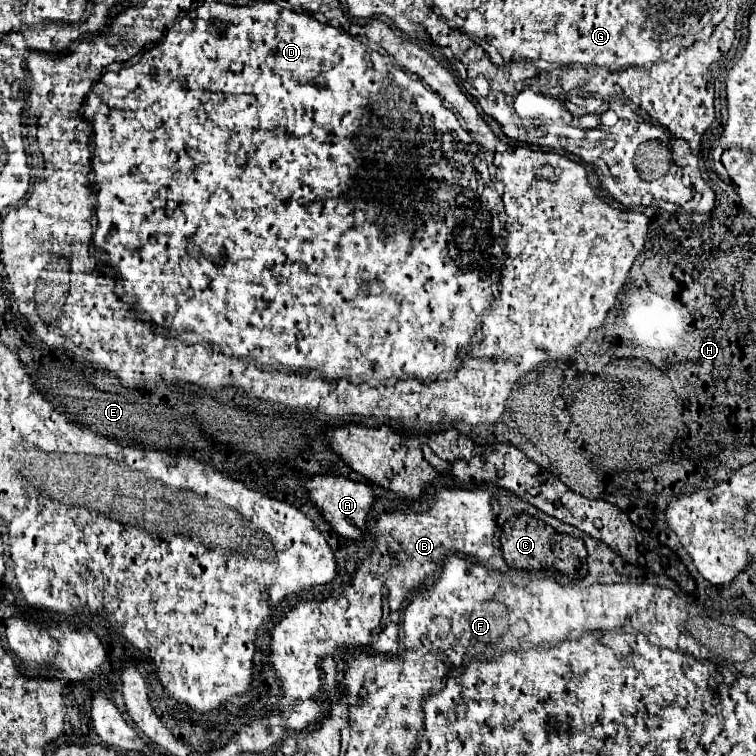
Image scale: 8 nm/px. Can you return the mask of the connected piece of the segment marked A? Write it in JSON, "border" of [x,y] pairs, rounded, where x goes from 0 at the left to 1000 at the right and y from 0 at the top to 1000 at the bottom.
{"border":[[[418,628],[410,636],[402,636],[402,644],[410,649],[413,663],[421,668],[421,673],[429,679],[431,689],[439,694],[439,700],[455,710],[463,713],[481,713],[484,710],[484,689],[487,676],[497,665],[497,652],[484,639],[471,639],[450,628]]]}

